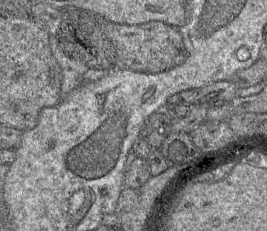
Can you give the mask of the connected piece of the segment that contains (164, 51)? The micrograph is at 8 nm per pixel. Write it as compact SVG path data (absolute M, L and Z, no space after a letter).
M161 21L140 25L105 22L105 34L111 41L120 67L142 73L160 73L182 64L186 49L179 28Z

